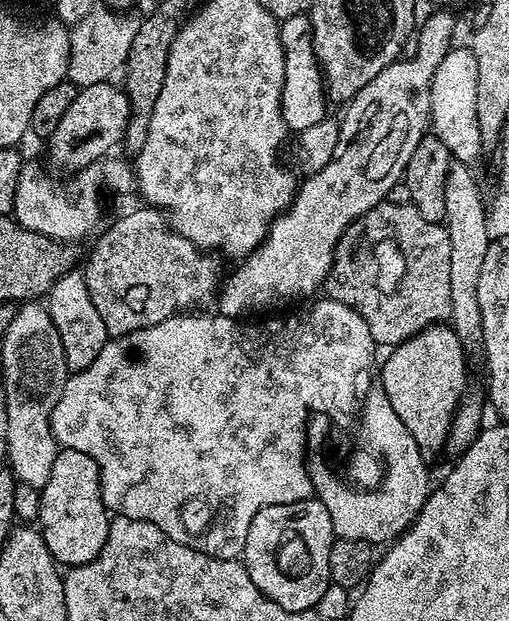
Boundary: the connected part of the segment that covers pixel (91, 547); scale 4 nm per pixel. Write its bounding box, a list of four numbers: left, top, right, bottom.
[38,450,110,566]

